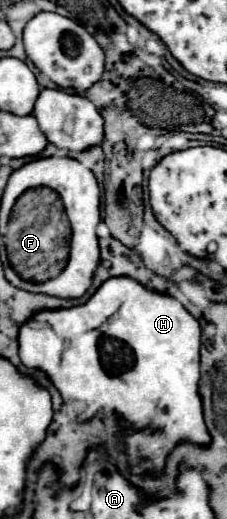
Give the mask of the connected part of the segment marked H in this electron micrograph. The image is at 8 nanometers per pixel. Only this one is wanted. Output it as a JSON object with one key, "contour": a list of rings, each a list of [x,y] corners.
{"contour":[[[122,276],[122,278],[108,278],[90,296],[90,300],[86,304],[82,304],[82,306],[56,308],[56,310],[40,310],[40,312],[36,312],[28,322],[24,322],[20,326],[18,342],[20,342],[20,360],[22,360],[22,364],[28,366],[28,368],[44,370],[50,376],[50,380],[54,382],[54,386],[62,394],[64,406],[66,406],[68,416],[72,420],[84,422],[84,420],[92,418],[96,414],[96,410],[100,410],[100,408],[112,408],[112,410],[120,412],[122,416],[126,416],[138,428],[138,434],[126,438],[128,452],[130,452],[130,464],[132,462],[148,462],[154,468],[154,472],[160,474],[162,468],[164,468],[164,456],[178,442],[182,442],[182,440],[190,440],[190,442],[196,442],[196,444],[208,444],[210,442],[210,436],[206,432],[204,418],[202,418],[202,402],[198,402],[200,400],[200,396],[198,396],[198,378],[200,378],[200,354],[198,354],[200,352],[200,324],[198,324],[198,320],[176,298],[172,298],[168,294],[154,292],[154,290],[146,290],[134,278],[126,278],[126,276]]]}

